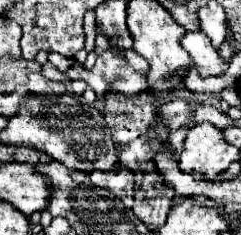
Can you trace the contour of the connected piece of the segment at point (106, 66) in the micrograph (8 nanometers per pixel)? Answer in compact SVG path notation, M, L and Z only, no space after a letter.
M105 50L97 56L97 62L91 70L81 64L75 64L67 70L71 80L85 80L97 94L97 98L105 98L107 86L113 86L115 92L125 96L135 96L149 90L145 84L145 72L149 64L143 56L133 50Z

